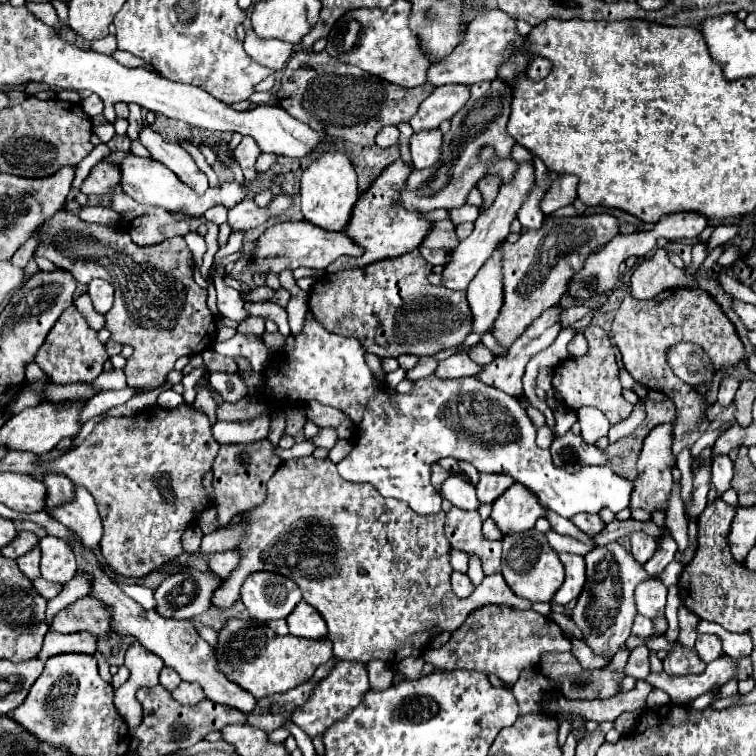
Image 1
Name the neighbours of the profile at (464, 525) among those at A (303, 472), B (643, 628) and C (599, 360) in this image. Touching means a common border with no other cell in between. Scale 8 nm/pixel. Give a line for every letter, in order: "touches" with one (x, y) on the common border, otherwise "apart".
A: touches (445, 533)
B: apart
C: apart

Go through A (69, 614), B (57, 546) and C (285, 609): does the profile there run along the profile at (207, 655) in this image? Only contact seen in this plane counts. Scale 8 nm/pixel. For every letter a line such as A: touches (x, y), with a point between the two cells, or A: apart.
A: touches (108, 607)
B: touches (76, 561)
C: apart

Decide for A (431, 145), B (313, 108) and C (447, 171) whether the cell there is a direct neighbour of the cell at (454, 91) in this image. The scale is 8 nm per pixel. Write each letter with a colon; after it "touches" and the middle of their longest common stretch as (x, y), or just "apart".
A: touches (425, 131)
B: touches (420, 104)
C: touches (464, 104)

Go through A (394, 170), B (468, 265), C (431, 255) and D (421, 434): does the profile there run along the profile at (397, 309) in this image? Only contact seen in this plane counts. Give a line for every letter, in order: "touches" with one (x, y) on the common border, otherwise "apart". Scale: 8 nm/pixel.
A: touches (372, 262)
B: touches (453, 289)
C: touches (424, 258)
D: touches (341, 334)

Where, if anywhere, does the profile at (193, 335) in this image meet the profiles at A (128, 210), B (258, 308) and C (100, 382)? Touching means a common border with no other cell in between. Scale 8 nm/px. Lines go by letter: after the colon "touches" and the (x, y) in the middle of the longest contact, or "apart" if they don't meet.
A: touches (141, 245)
B: apart
C: touches (125, 376)

